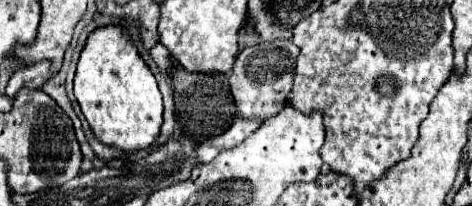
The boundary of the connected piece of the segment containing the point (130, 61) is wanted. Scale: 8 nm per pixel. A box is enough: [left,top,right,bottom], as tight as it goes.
[74,26,162,154]

